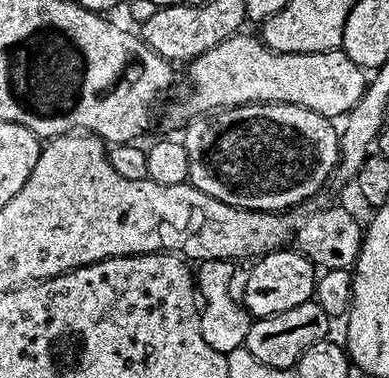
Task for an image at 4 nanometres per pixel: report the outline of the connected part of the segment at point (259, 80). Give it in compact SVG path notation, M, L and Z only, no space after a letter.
M245 34L234 35L234 44L222 50L212 58L210 64L191 61L190 72L200 72L204 76L204 110L236 108L240 104L262 104L265 102L287 102L314 110L329 118L347 117L358 102L366 87L365 69L359 68L343 50L335 52L274 52L263 39Z

